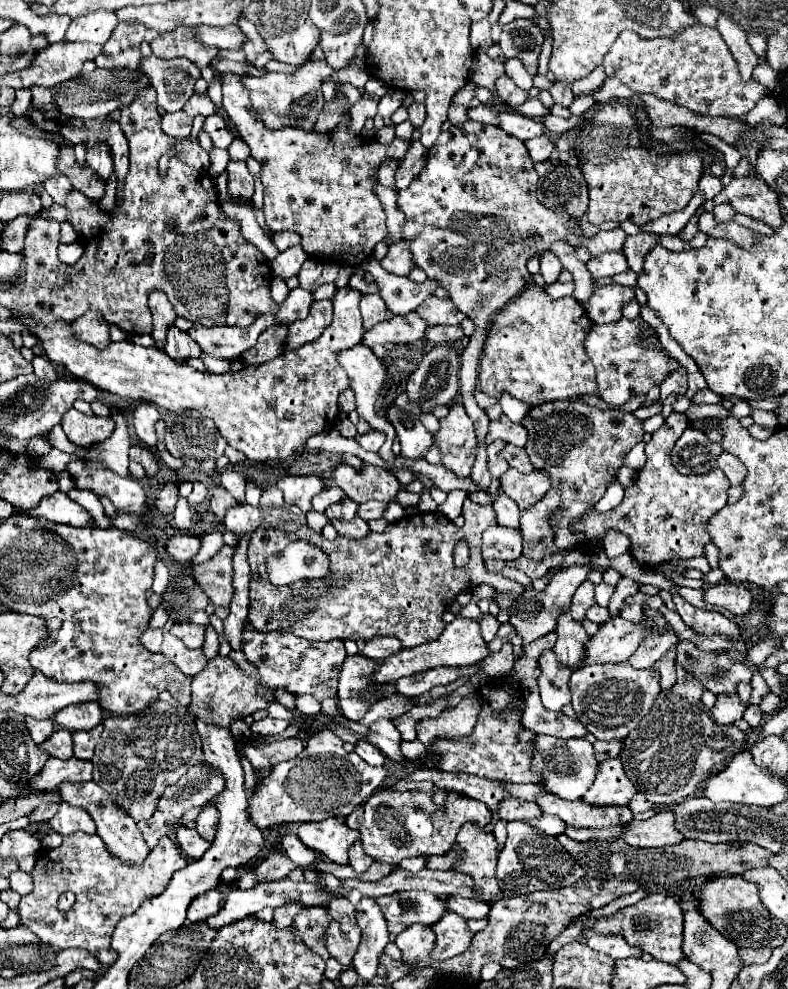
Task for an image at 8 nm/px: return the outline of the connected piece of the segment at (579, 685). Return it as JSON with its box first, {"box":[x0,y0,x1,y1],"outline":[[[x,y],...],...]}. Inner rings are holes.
{"box":[570,661,660,741],"outline":[[[628,661],[580,667],[570,677],[572,707],[578,721],[602,741],[626,739],[650,711],[660,689],[660,675],[652,669],[634,669]]]}

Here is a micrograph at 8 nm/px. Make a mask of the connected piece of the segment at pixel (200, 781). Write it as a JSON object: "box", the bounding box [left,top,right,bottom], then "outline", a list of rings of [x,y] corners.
{"box":[138,763,224,849],"outline":[[[200,763],[200,765],[190,767],[190,773],[188,773],[186,777],[182,777],[174,787],[166,787],[166,791],[162,793],[162,799],[158,801],[156,813],[154,813],[148,821],[138,823],[140,831],[144,833],[144,839],[146,839],[148,847],[154,849],[160,837],[170,835],[170,831],[178,827],[180,817],[182,817],[188,809],[192,809],[192,807],[200,807],[200,805],[208,803],[212,795],[216,795],[218,791],[222,791],[222,787],[224,787],[224,783],[222,783],[220,775],[214,773],[214,771],[210,771],[210,769],[206,769],[206,763]]]}

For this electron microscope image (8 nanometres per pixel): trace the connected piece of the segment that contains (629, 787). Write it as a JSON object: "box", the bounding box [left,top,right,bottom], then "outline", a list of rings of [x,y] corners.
{"box":[582,759,636,807],"outline":[[[608,759],[598,765],[594,785],[582,797],[584,803],[606,807],[606,805],[628,805],[636,795],[636,787],[624,773],[620,759]]]}

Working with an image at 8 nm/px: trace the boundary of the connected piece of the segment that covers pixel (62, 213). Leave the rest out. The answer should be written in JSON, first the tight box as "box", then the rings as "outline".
{"box":[38,205,66,221],"outline":[[[52,205],[52,207],[44,207],[42,213],[38,217],[44,217],[44,219],[56,219],[56,221],[66,221],[66,209],[60,207],[60,205]]]}

